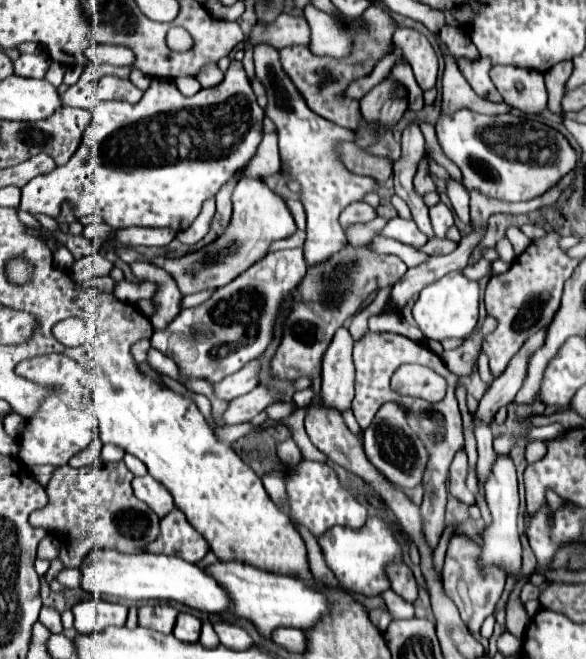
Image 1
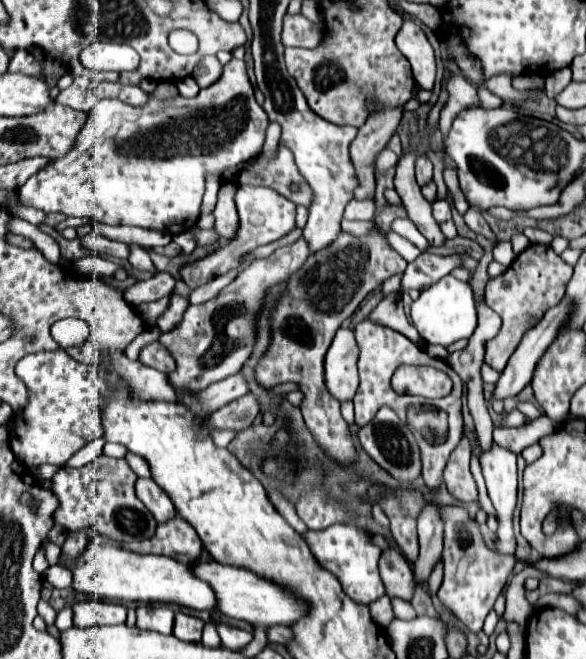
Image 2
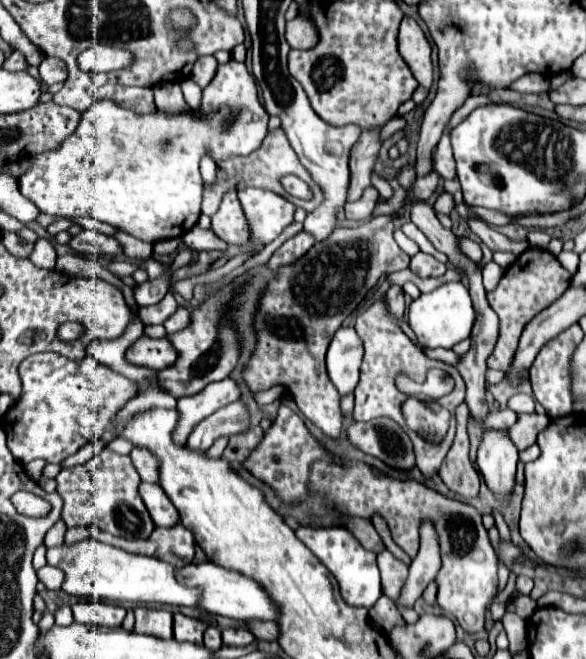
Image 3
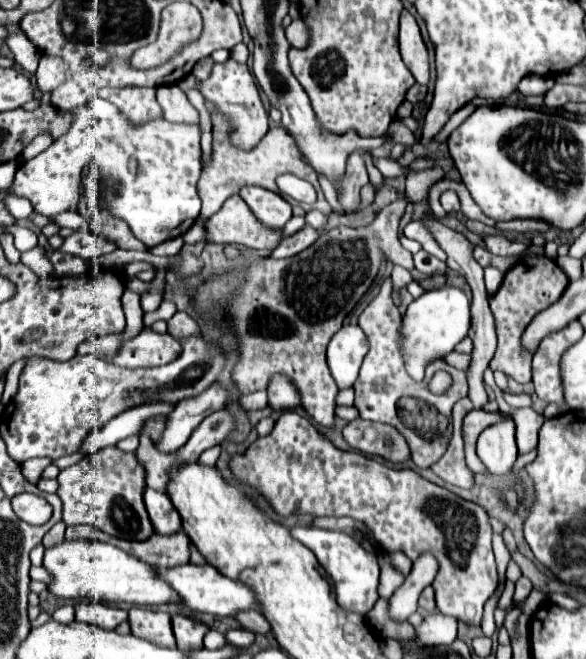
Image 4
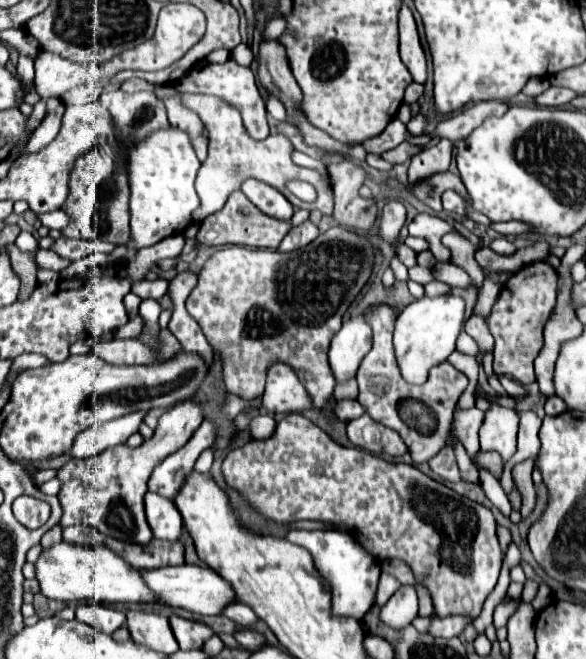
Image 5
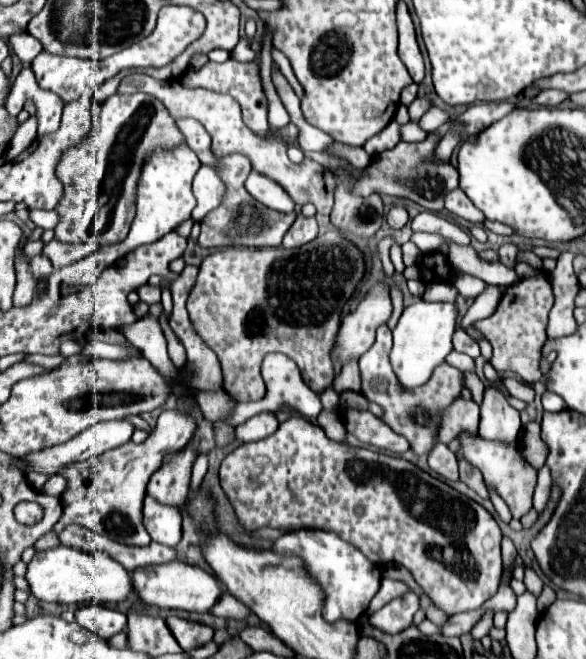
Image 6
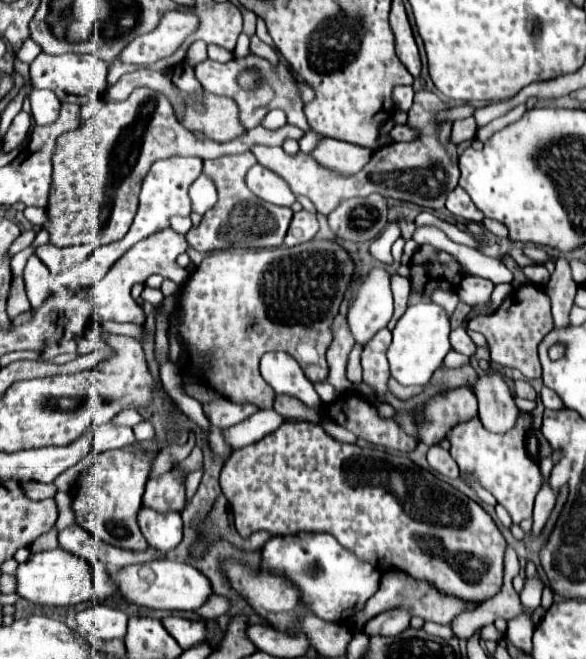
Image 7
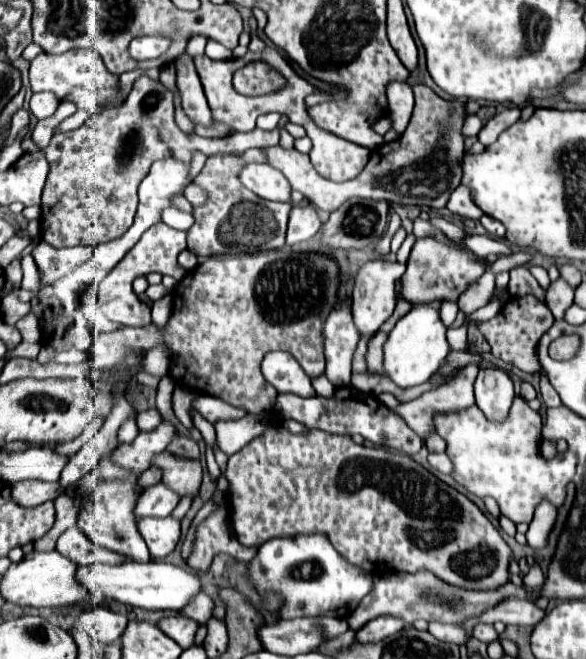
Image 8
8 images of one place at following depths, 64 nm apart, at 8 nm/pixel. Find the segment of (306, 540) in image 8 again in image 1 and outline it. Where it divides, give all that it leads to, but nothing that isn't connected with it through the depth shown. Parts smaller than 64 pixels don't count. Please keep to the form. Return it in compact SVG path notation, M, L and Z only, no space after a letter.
M372 516L360 530L344 526L330 528L324 536L318 538L318 544L324 552L328 568L336 574L340 584L364 596L376 596L390 588L386 566L390 562L402 562L402 544L396 540L394 528L382 516Z

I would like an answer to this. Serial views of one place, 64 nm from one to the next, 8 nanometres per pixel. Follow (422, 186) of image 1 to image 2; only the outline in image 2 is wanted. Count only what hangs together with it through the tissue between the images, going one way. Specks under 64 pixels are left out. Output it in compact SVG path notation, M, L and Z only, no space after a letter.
M420 154L416 160L416 182L418 186L426 186L432 180L432 162L426 154Z

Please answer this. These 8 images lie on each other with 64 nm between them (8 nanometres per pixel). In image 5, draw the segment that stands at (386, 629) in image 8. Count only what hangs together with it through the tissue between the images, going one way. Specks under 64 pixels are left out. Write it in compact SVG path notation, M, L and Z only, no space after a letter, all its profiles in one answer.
M400 586L400 590L382 606L380 620L392 628L404 628L418 614L416 586Z

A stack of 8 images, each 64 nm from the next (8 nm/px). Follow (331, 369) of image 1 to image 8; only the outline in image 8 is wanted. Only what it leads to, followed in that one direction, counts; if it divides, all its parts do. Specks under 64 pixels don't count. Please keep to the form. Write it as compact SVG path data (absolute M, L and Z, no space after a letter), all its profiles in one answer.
M372 260L366 262L354 282L354 294L352 294L352 316L354 324L360 332L360 336L374 336L378 328L392 316L396 306L396 292L394 282L406 271L406 265L390 260Z

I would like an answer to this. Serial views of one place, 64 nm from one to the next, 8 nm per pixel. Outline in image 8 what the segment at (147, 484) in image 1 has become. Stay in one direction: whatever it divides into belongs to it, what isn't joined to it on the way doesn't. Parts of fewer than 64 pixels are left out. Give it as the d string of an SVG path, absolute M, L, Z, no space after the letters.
M144 518L138 522L138 530L146 540L154 560L166 558L180 542L180 522L168 518Z

